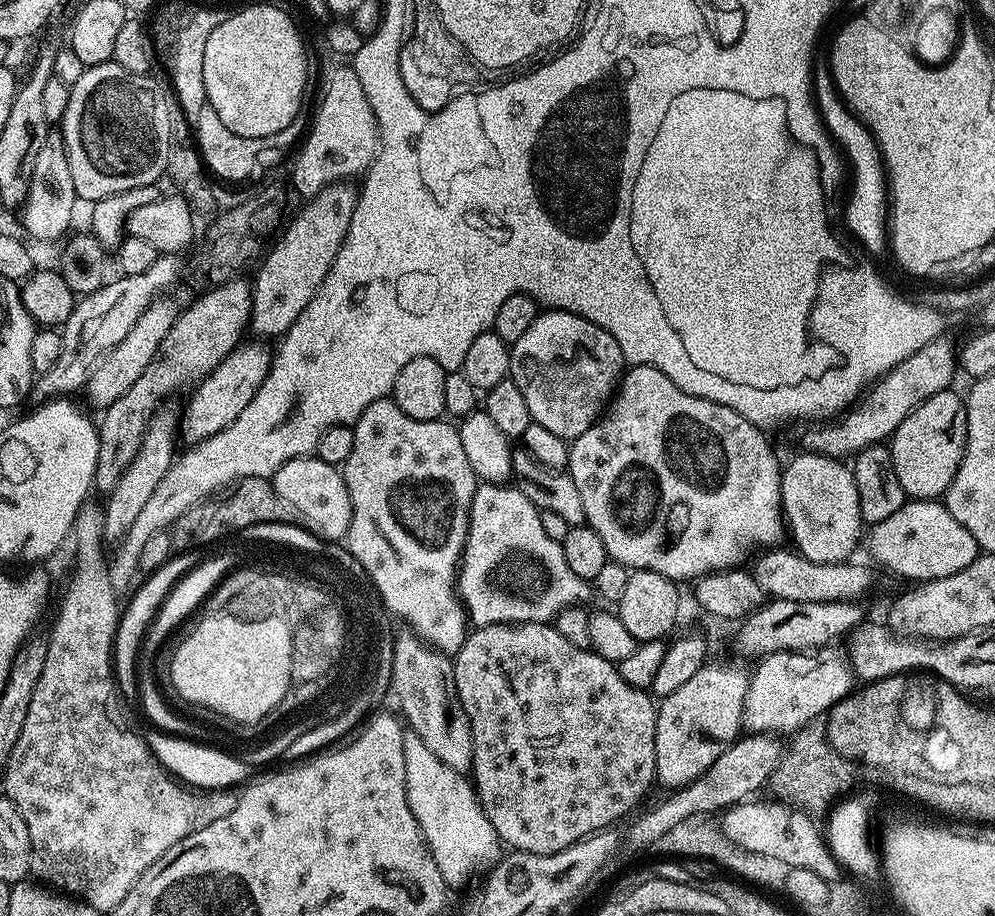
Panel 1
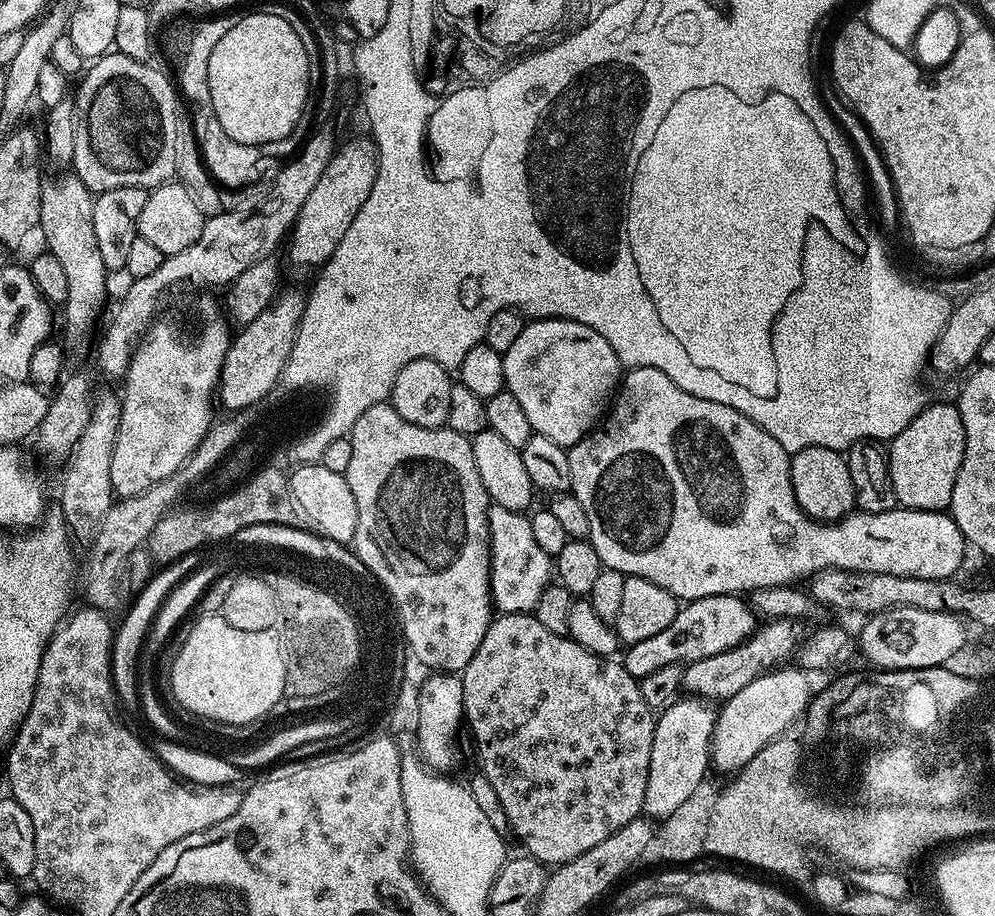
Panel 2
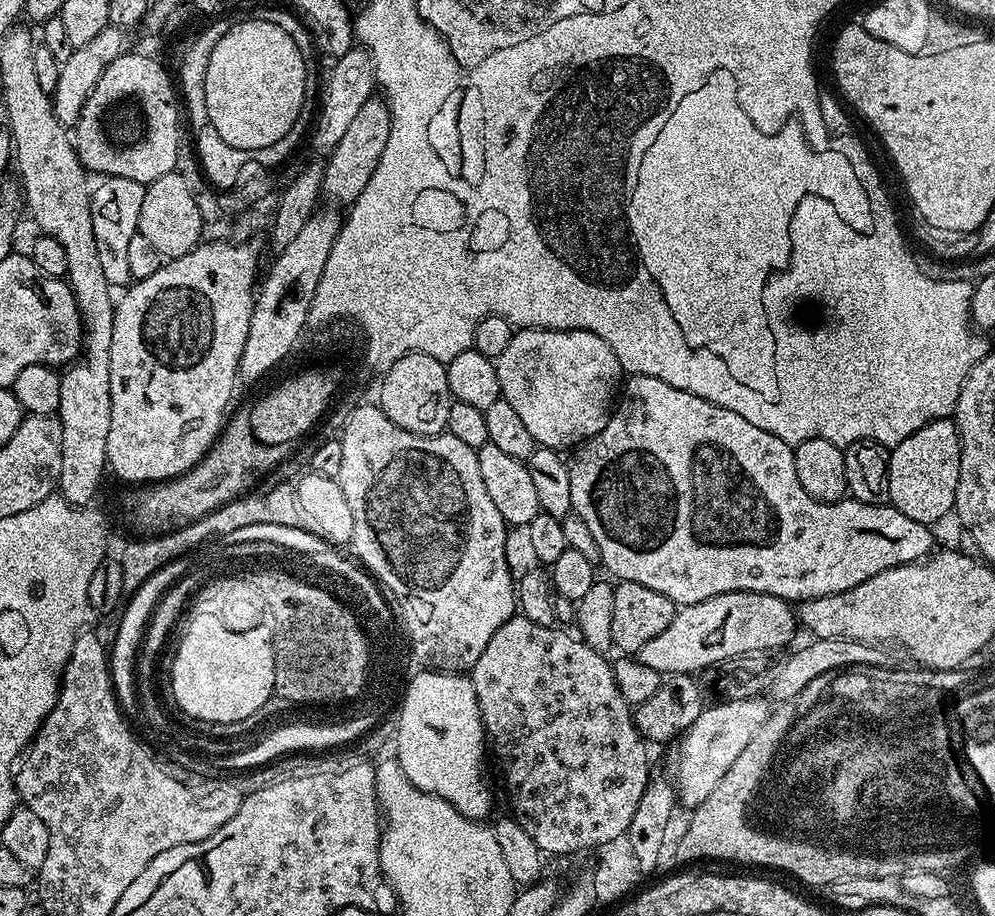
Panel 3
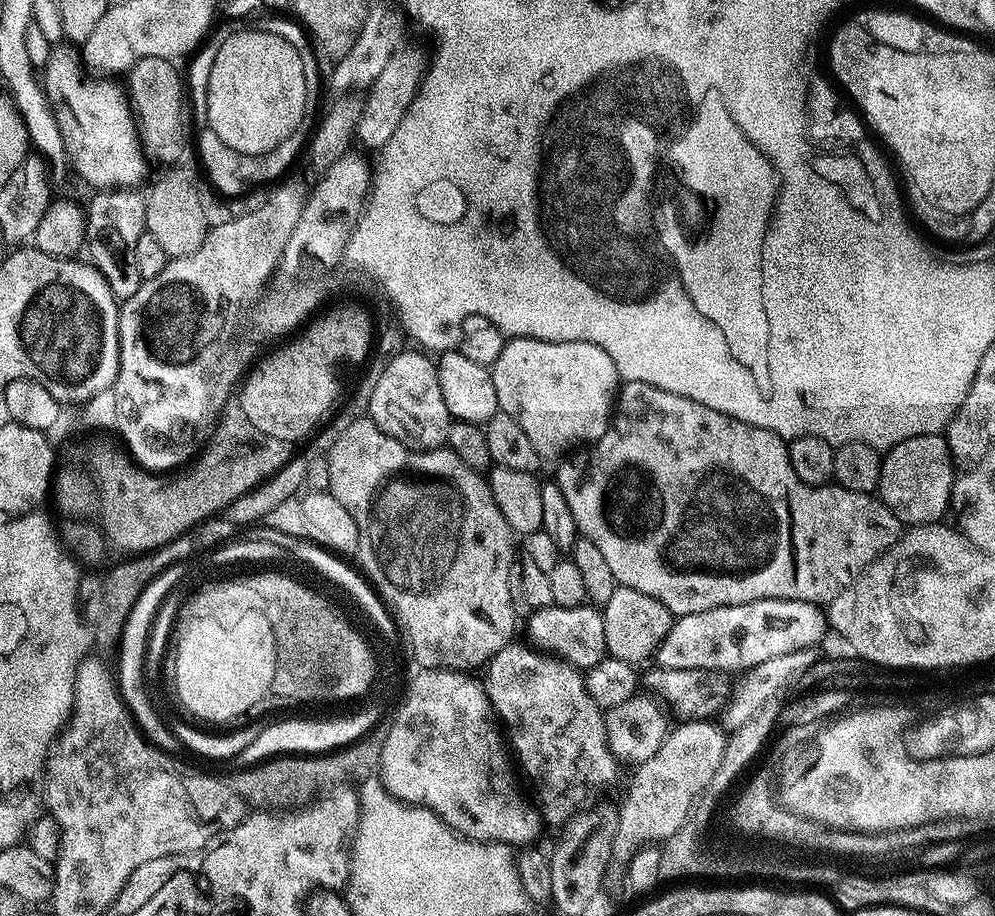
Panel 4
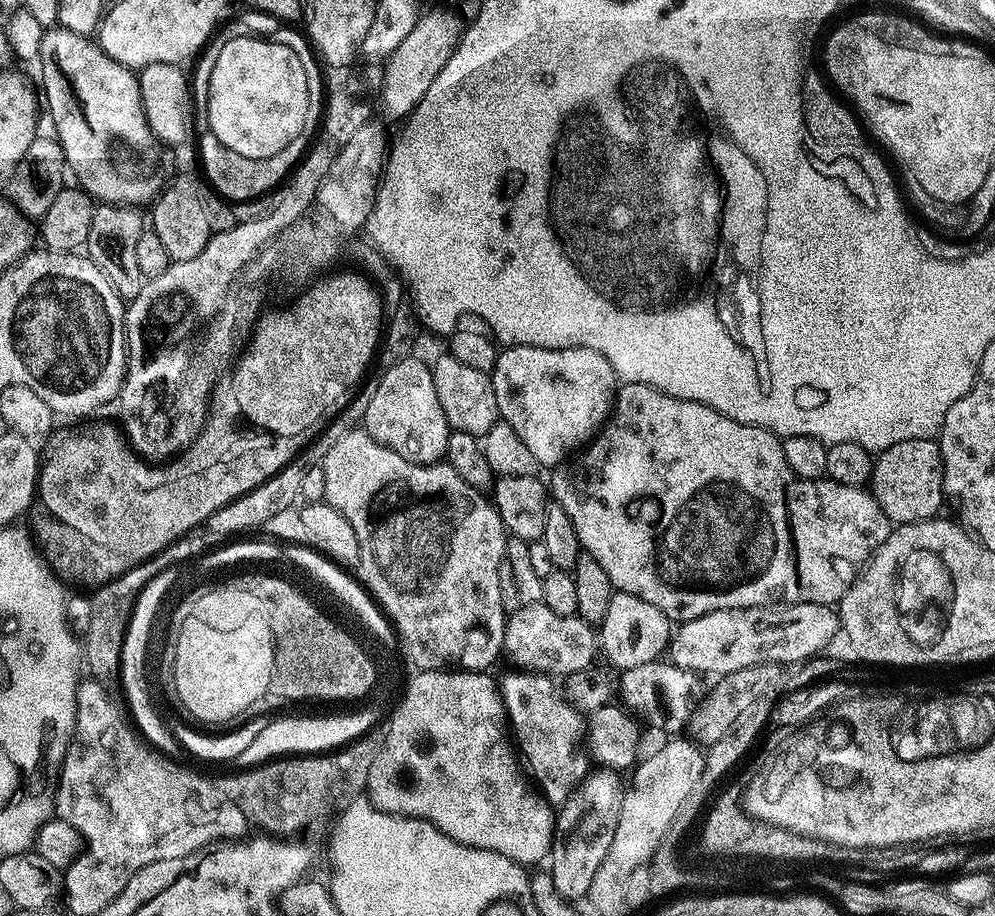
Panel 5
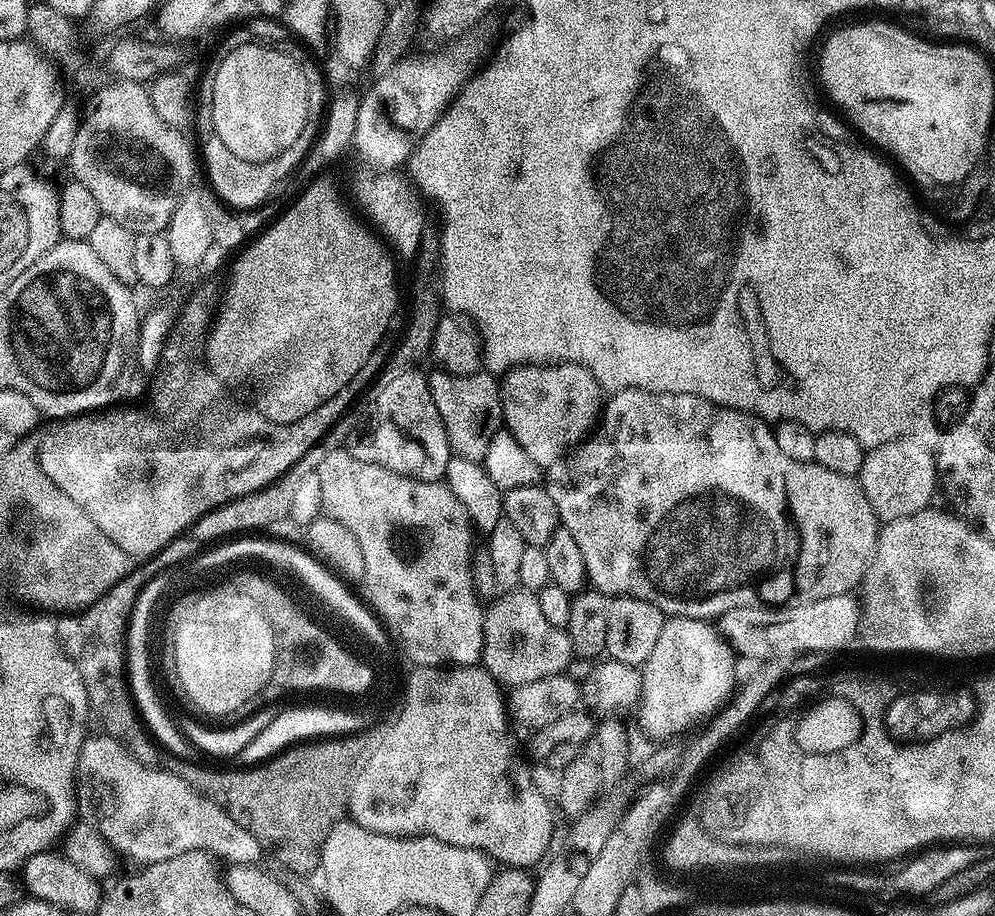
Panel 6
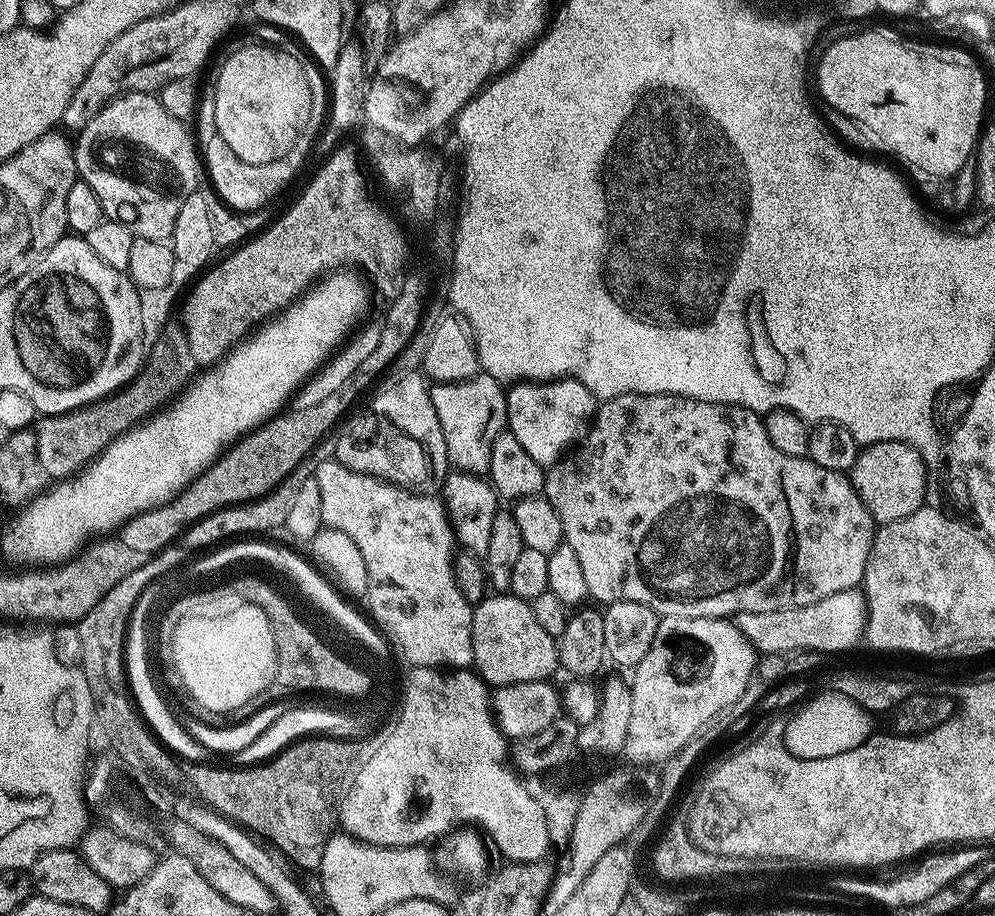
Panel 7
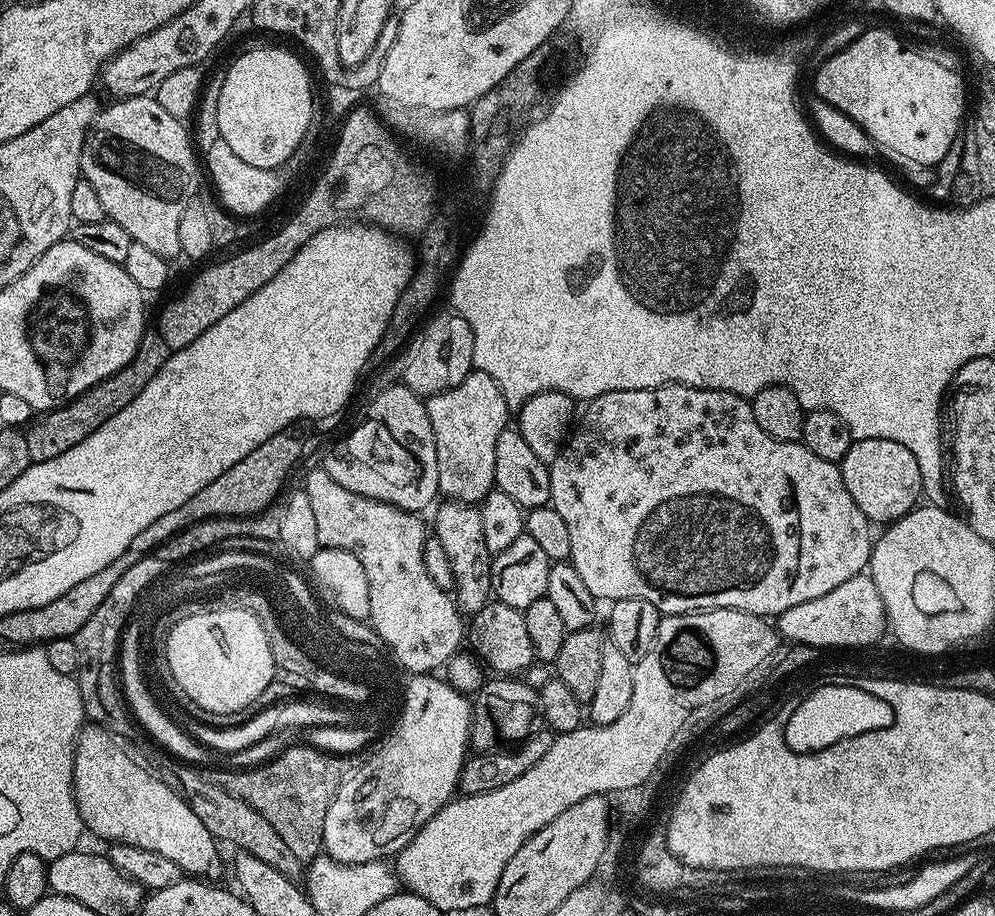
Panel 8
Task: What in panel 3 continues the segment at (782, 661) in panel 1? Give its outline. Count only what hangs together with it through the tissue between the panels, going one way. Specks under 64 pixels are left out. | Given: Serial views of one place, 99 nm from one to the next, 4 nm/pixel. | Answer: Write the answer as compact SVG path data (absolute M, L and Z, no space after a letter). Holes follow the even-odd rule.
M760 698L750 700L729 700L719 702L713 706L705 707L700 713L700 717L695 720L683 733L680 744L680 757L676 760L676 788L675 795L679 803L688 807L688 810L695 810L699 805L710 797L711 791L714 790L722 776L729 770L730 766L737 761L738 754L749 745L750 740L758 734L769 716L769 705L764 705Z

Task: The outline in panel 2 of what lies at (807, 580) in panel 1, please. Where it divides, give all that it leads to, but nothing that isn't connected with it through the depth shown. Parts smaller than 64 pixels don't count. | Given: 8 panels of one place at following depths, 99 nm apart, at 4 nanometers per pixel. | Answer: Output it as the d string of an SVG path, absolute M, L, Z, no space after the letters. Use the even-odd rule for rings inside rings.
M828 568L809 579L808 592L816 603L840 610L875 614L887 608L911 607L924 610L950 611L964 615L972 614L972 604L976 604L976 588L962 590L955 581L934 579L910 579L904 576L876 574L872 572L839 571Z

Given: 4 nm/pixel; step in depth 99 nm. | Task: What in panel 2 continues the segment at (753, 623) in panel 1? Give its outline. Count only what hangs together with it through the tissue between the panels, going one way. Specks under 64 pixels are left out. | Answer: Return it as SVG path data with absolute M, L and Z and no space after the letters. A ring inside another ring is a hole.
M772 618L761 623L744 643L726 650L722 654L714 654L710 658L702 658L693 664L683 665L685 693L701 697L709 702L723 702L730 699L738 690L750 686L754 678L771 672L781 665L786 656L795 653L806 639L805 625L799 620L789 618Z

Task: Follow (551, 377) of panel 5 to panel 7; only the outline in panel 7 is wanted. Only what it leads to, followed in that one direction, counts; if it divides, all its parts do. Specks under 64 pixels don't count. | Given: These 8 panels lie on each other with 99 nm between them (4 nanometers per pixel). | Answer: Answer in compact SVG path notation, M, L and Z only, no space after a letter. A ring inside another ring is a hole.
M567 378L543 382L516 382L507 389L507 431L522 442L534 462L551 466L565 455L588 431L598 407L597 397L582 382Z

